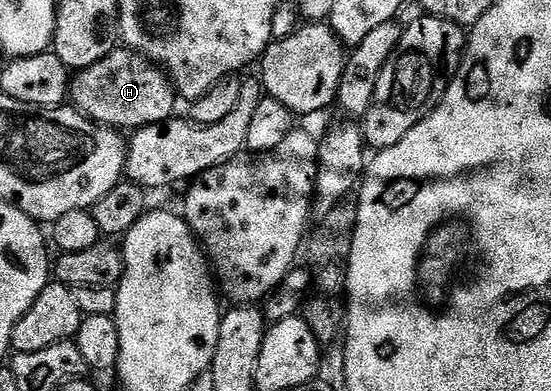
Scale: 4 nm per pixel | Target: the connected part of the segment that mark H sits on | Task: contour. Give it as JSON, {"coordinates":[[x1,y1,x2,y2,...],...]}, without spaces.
{"coordinates":[[116,47,93,67,80,69,71,82,69,101,90,121,116,131,134,131,172,120,175,86,158,65,126,47]]}

